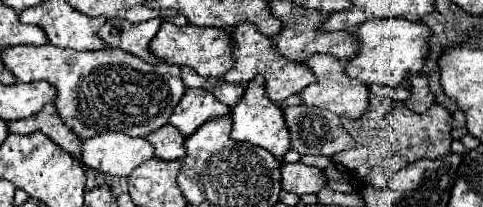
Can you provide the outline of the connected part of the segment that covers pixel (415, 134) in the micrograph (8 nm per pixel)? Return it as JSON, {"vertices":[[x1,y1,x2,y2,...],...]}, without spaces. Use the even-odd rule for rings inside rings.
{"vertices":[[371,95,367,113,359,119,341,119,341,123,355,139,355,145,335,153,333,161,355,173,361,183,373,185,375,189,387,189,391,177,411,161,423,157,437,159,451,153,451,113,441,105,431,105,425,113,413,113,403,103]]}

